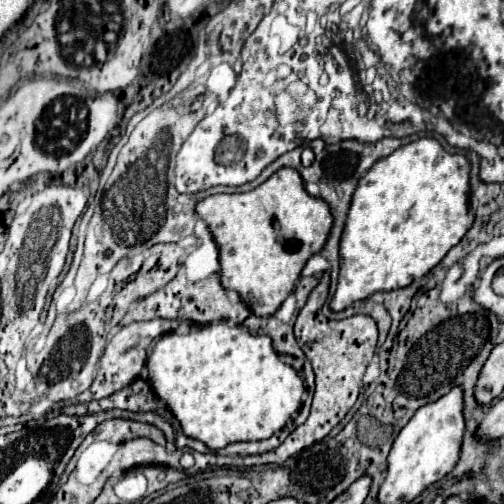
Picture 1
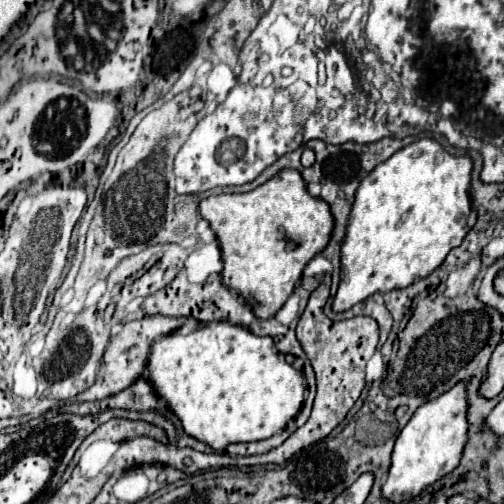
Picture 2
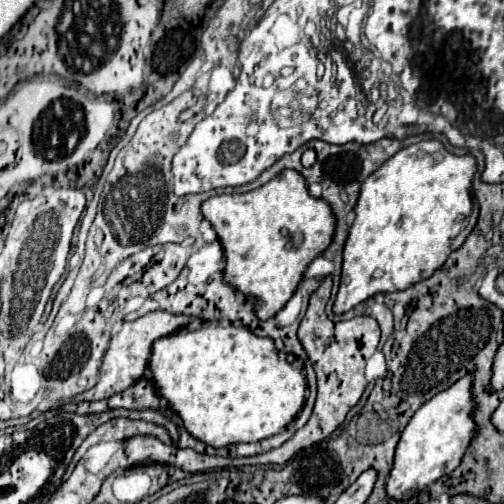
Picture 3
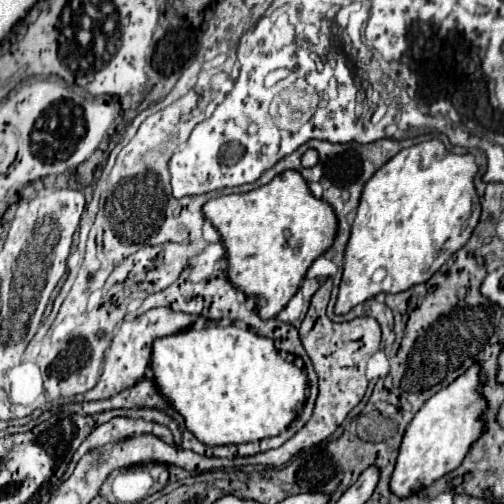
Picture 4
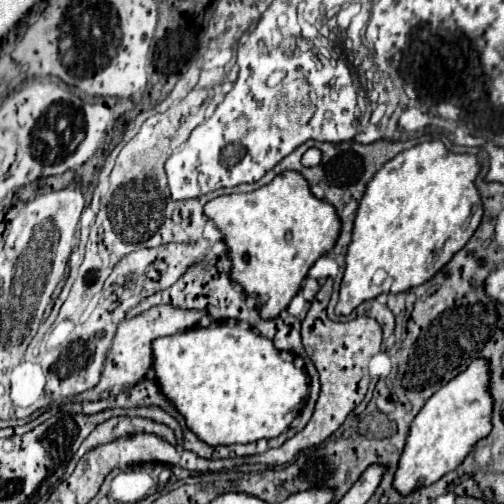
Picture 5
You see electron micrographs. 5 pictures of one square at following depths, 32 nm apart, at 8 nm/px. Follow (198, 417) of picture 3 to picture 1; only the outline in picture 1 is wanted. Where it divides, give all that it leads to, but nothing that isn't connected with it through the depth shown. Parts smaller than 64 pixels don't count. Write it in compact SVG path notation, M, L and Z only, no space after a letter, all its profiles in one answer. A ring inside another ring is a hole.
M212 322L182 336L164 334L150 350L146 368L150 372L148 384L178 418L182 432L204 442L210 450L220 450L232 442L270 438L300 408L304 394L304 380L292 366L284 364L268 336L254 336L244 326L228 326L224 322Z

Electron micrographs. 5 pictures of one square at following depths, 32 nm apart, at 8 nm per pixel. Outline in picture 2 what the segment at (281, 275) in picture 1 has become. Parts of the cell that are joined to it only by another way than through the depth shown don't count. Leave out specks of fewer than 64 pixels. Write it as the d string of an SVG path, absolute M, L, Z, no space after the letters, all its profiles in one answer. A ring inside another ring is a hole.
M292 168L280 170L252 192L208 196L198 204L198 212L214 230L222 250L222 284L230 290L236 290L252 306L258 318L270 318L282 308L282 304L294 292L304 266L326 248L334 228L328 204L322 198L310 196L300 172Z

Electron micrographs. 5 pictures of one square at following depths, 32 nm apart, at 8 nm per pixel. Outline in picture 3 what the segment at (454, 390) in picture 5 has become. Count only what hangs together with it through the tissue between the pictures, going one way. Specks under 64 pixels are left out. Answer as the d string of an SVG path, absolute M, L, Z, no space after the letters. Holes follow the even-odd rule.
M466 374L454 386L436 394L432 400L424 402L416 410L412 420L406 424L394 452L394 464L390 476L386 480L386 492L390 498L398 502L410 500L424 486L430 486L444 474L450 474L452 470L458 468L472 438L472 430L476 426L472 420L474 402L470 398L472 380L474 376Z

